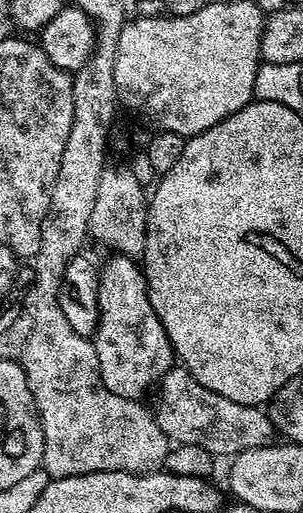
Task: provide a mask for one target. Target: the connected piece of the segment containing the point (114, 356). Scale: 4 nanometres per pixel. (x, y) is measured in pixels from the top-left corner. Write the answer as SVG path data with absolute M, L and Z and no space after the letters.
M113 254L99 268L100 284L98 285L98 313L100 320L96 326L94 342L98 353L98 369L102 385L110 393L127 399L145 398L148 390L174 366L174 356L170 337L162 329L162 321L150 305L148 286L144 280L141 264L133 256Z

